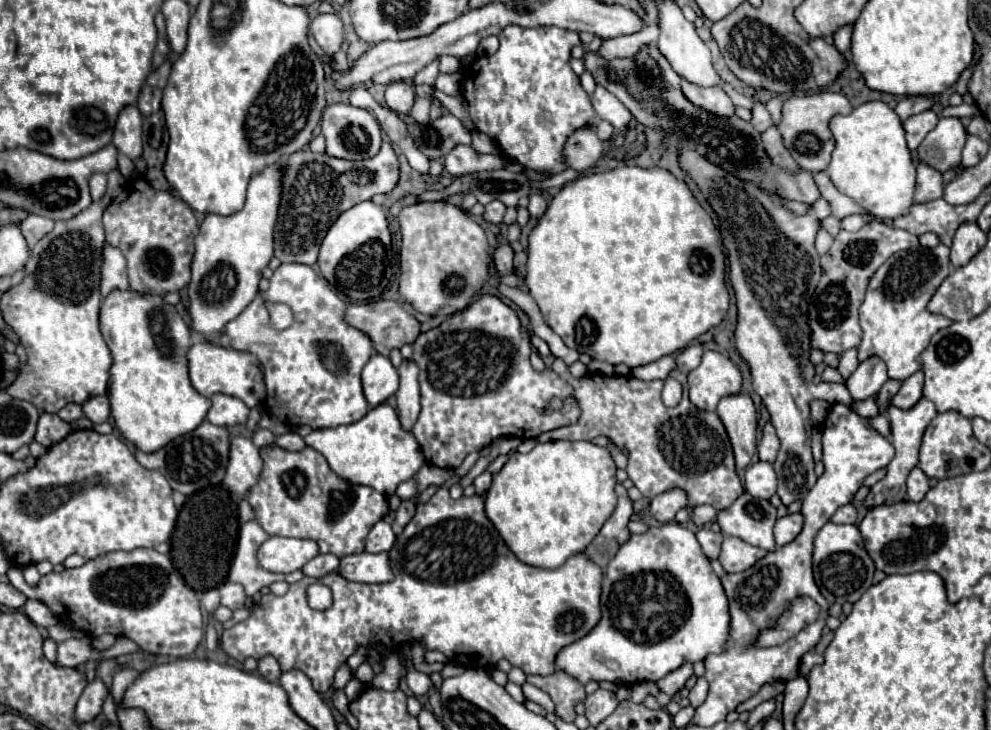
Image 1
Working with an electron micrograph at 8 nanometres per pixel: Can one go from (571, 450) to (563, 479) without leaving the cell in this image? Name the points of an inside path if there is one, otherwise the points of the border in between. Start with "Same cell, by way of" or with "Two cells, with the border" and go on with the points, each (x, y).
Same cell, by way of (564, 465)

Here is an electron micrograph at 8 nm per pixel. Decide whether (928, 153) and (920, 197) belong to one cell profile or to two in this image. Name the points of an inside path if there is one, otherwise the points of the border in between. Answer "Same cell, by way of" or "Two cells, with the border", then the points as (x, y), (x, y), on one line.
Two cells, with the border (918, 163), (924, 163), (925, 165), (933, 167), (933, 169), (938, 169), (942, 174)

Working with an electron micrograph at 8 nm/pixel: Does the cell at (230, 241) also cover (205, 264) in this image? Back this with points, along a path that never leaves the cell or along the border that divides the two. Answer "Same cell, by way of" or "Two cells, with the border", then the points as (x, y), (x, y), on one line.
Same cell, by way of (215, 251)

